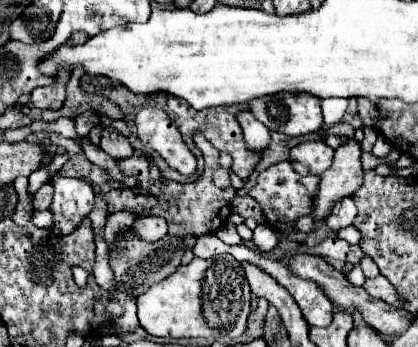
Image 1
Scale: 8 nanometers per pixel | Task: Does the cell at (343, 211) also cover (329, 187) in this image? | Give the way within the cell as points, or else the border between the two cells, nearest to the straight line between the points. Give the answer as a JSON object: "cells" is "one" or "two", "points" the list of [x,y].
{"cells":"two","points":[[323,222],[324,218],[332,211],[334,204],[338,203],[338,200],[342,200],[342,198],[347,198],[348,196],[353,197]]}

